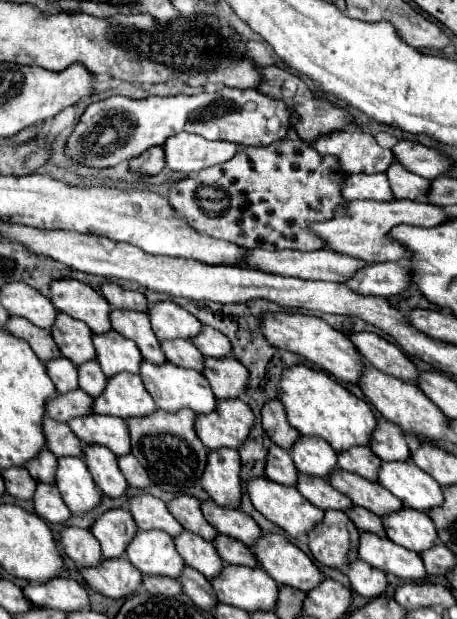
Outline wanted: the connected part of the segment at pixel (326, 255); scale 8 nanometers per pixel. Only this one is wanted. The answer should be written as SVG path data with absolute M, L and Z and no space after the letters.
M246 249L248 259L244 259L246 267L260 269L264 273L276 273L276 275L288 275L298 279L320 279L320 281L344 281L348 279L356 269L364 267L366 263L360 259L352 259L348 255L336 255L328 249L318 251L296 251L296 249L284 249L284 251L266 251L266 249Z

